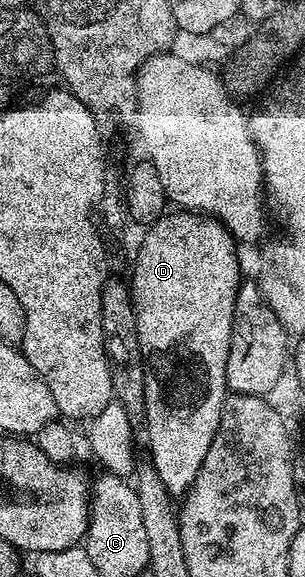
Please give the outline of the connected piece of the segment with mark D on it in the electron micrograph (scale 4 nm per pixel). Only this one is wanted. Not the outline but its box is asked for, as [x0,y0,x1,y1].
[129,212,241,496]

